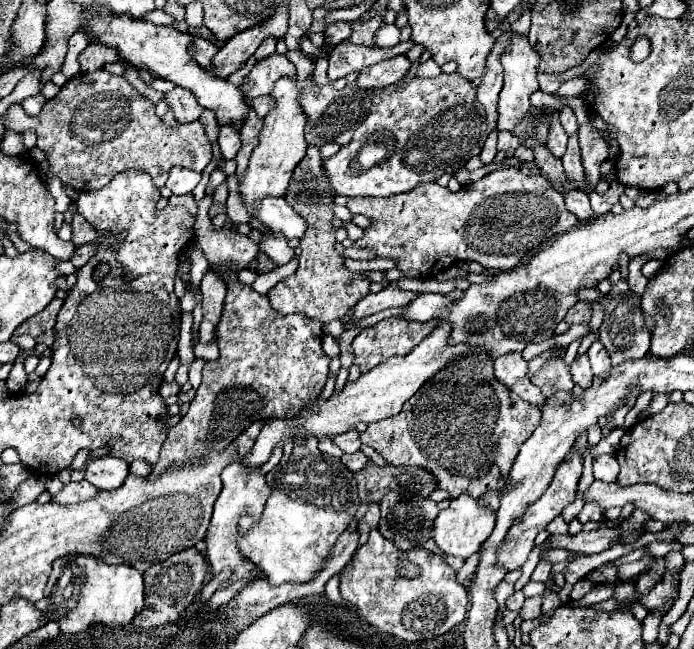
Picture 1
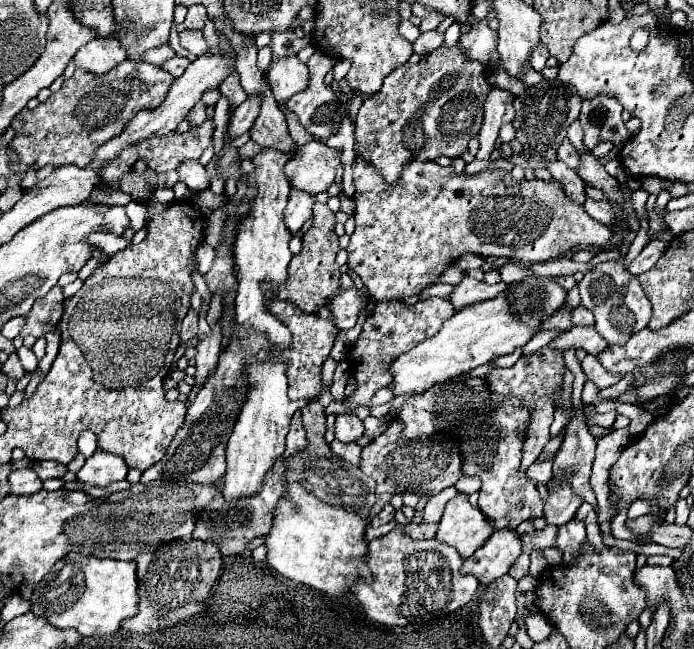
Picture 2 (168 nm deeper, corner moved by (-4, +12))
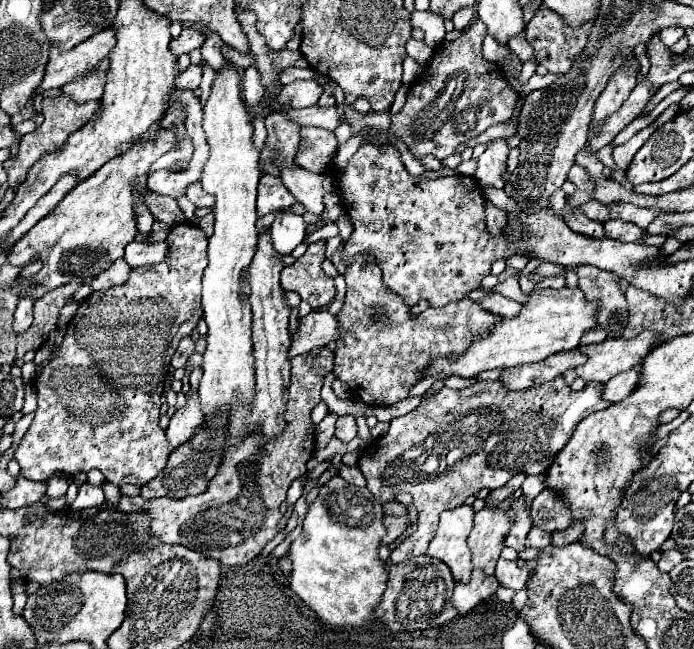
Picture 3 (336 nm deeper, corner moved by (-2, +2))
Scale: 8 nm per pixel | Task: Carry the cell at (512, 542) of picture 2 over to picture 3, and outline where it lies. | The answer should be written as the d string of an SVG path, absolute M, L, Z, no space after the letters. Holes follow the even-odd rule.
M473 570L473 576L467 584L455 582L453 592L453 606L463 614L469 612L473 606L477 606L481 600L495 594L499 588L499 582L495 576L485 576L483 570Z

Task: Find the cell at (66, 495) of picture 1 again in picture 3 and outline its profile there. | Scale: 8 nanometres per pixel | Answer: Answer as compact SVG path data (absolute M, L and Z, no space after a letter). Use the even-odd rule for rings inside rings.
M327 348L291 358L285 432L277 440L263 440L261 434L253 434L239 446L231 446L217 470L217 476L203 494L183 500L145 500L141 496L121 496L117 506L123 512L147 512L151 516L151 534L161 538L165 544L181 544L185 548L199 550L205 556L217 558L223 566L247 564L279 534L279 522L283 518L279 506L287 496L287 488L295 478L307 472L307 460L315 450L315 424L311 422L309 414L311 408L321 400L319 394L323 378L331 370L333 352Z

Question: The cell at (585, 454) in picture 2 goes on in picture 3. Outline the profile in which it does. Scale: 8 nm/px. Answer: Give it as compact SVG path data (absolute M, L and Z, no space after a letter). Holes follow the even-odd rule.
M545 488L531 506L531 520L535 526L541 526L543 530L555 532L555 530L565 530L573 522L573 512L559 494L553 490Z

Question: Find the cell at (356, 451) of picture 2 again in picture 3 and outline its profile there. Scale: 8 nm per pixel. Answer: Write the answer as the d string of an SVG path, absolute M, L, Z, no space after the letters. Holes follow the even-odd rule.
M341 464L339 474L341 474L341 478L345 478L345 482L349 482L349 484L355 484L355 486L361 486L361 488L365 486L365 478L363 478L363 474L361 474L361 470L359 470L357 466Z

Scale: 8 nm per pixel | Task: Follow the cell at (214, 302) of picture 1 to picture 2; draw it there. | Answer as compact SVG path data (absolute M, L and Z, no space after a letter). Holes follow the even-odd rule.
M215 322L211 326L211 334L203 336L201 342L197 344L197 356L195 356L195 386L203 386L207 382L207 378L213 374L213 370L217 368L217 360L221 354L221 336L219 336L219 322Z

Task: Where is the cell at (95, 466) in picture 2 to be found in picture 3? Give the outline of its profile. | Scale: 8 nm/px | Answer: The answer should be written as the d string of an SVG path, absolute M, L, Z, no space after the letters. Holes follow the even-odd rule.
M85 482L83 486L79 486L79 496L75 498L75 502L71 504L73 510L83 510L83 508L91 508L91 506L99 506L105 502L105 492L103 486L95 486L91 482Z

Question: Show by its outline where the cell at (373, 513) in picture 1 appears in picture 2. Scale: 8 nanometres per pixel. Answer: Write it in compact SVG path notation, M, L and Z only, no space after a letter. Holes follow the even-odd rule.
M387 504L373 520L371 520L371 526L383 526L383 524L387 524L387 522L391 522L395 518L395 508L391 506L391 504Z

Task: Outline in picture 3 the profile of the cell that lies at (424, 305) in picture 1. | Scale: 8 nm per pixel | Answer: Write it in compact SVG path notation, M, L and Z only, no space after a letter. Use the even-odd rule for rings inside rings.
M491 292L489 296L481 298L479 304L481 304L483 310L493 312L493 314L499 314L499 316L515 316L521 310L521 304L519 302L509 300L505 296L501 296L499 292Z

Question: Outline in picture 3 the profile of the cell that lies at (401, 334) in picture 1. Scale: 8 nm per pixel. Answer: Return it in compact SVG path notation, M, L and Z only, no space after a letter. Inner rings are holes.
M361 254L359 258L353 260L353 264L347 266L345 282L347 282L347 296L341 312L337 314L341 338L337 340L337 350L335 350L335 376L341 382L345 382L351 388L351 392L361 392L355 396L367 406L391 406L407 398L409 388L423 378L421 370L425 370L429 358L461 354L461 350L465 350L465 346L469 346L469 342L473 340L473 334L487 334L489 326L497 322L497 314L483 310L475 300L469 298L449 302L447 306L441 308L429 306L419 316L413 316L411 310L403 304L401 296L393 294L389 288L383 286L379 268L373 262L373 258L365 258Z

